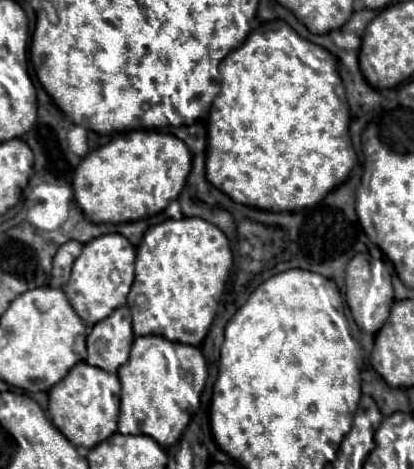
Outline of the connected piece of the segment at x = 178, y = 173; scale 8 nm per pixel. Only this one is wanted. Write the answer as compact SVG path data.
M133 130L121 133L107 145L83 157L73 179L75 201L93 223L139 221L147 215L163 211L171 199L177 199L187 181L189 171L191 171L191 153L181 139L157 130Z

